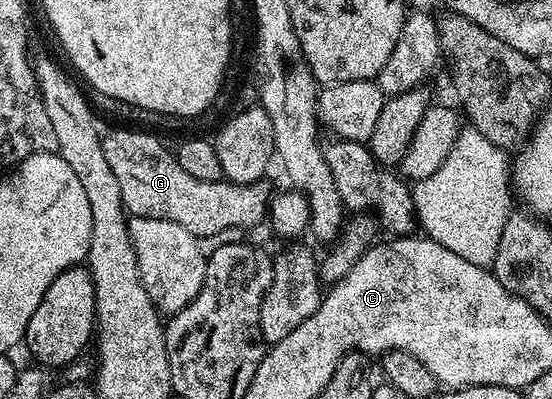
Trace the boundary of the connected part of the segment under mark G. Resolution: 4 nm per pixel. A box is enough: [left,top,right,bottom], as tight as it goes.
[102,128,273,238]

